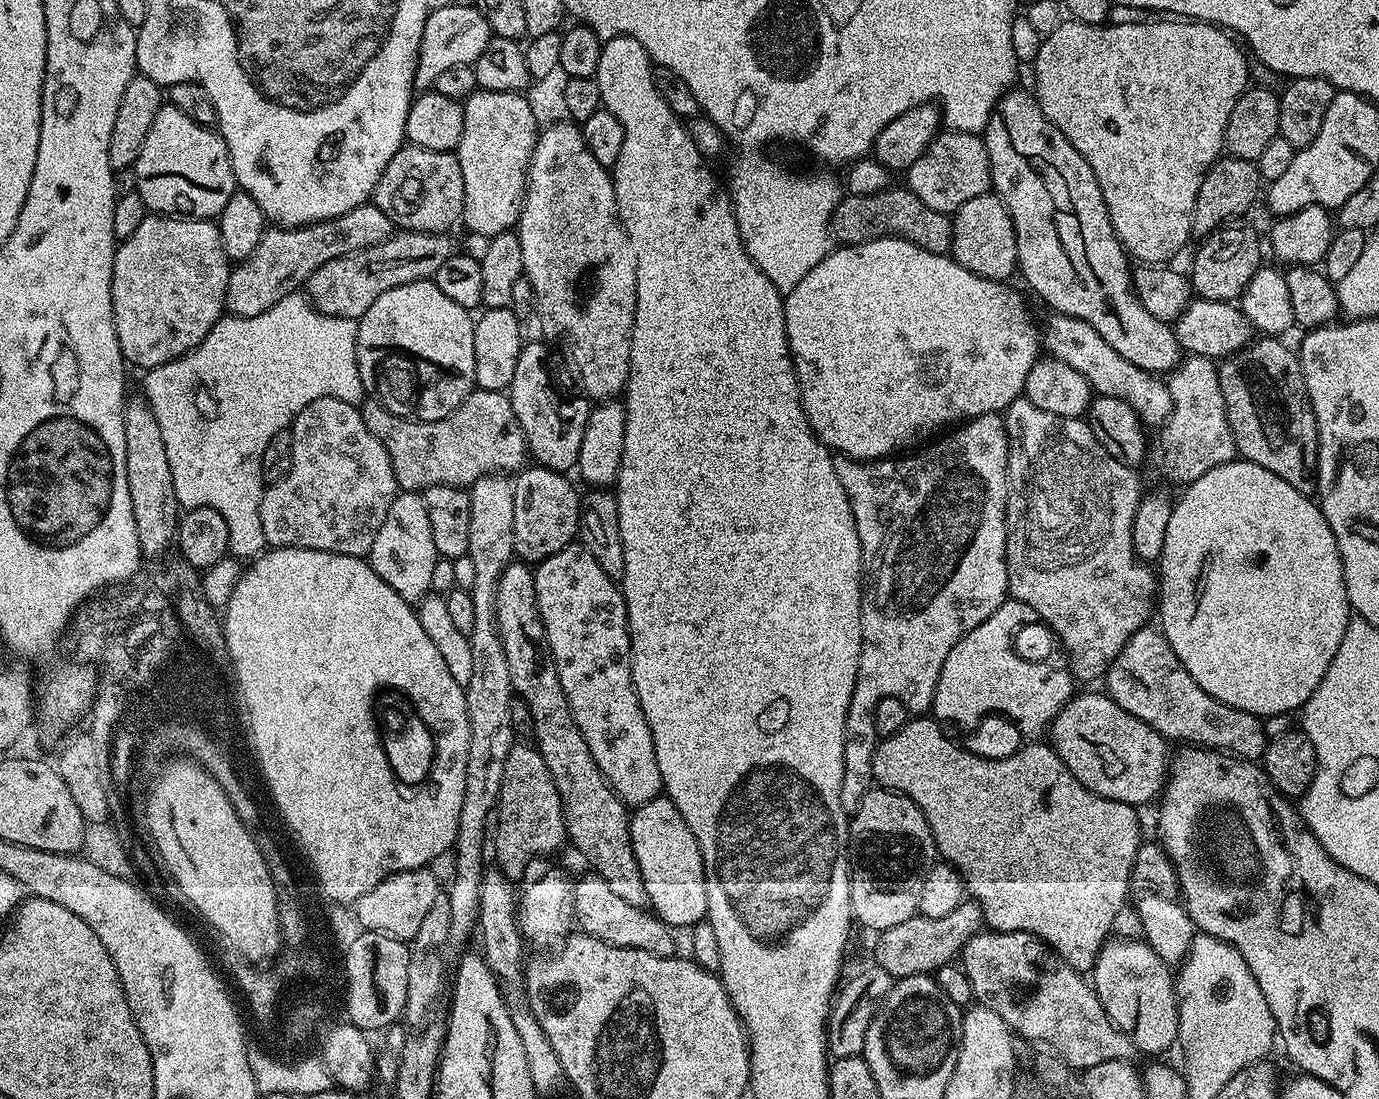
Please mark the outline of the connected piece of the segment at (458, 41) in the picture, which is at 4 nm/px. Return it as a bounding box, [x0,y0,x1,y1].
[415,4,493,90]

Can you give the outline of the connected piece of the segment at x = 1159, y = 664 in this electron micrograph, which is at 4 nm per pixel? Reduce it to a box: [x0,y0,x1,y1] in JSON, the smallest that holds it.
[1107,627,1269,762]

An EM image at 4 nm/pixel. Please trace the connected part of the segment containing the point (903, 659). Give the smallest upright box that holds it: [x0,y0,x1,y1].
[836,412,1009,810]

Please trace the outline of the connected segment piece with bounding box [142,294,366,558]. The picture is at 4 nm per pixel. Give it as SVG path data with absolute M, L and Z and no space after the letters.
M293 294L282 298L270 310L253 316L233 316L225 314L219 322L206 334L206 338L197 348L193 348L177 360L166 362L157 368L149 368L143 373L144 389L142 395L148 401L150 410L154 410L154 418L158 420L158 427L162 430L162 443L166 445L166 458L170 462L170 474L174 474L174 494L178 498L181 509L213 508L222 514L228 531L228 551L233 557L255 558L265 551L264 535L262 534L262 514L260 503L264 497L265 482L262 478L262 454L266 454L266 446L274 434L285 431L295 420L296 415L310 402L314 402L323 396L333 396L342 402L350 402L359 405L366 396L366 386L358 374L358 362L356 361L356 325L357 321L327 316L313 306L311 299L304 294Z

